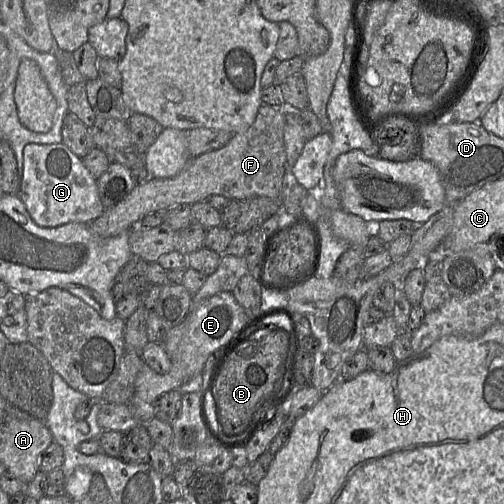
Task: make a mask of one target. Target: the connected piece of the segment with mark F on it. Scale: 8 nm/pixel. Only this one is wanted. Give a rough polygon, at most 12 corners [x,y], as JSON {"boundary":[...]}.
{"boundary":[[284,103],[136,185],[87,224],[99,237],[151,212],[207,201],[278,198],[286,173]]}

